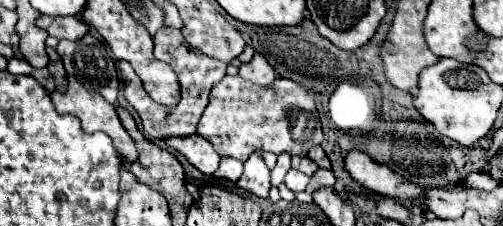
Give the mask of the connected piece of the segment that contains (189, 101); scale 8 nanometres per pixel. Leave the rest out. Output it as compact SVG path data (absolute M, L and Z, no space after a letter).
M164 26L157 31L153 37L153 54L156 59L164 61L174 69L174 73L178 75L180 81L180 101L176 105L160 105L156 101L152 101L148 97L148 93L144 91L140 77L134 73L134 69L130 67L128 61L118 61L118 69L124 83L124 93L128 103L138 111L140 119L142 119L142 129L146 131L148 137L152 139L164 139L164 137L184 137L184 135L192 135L196 133L196 125L198 119L208 103L208 93L212 89L214 83L218 83L224 75L226 75L226 63L220 63L216 59L208 59L206 55L200 55L200 51L192 49L179 29Z

